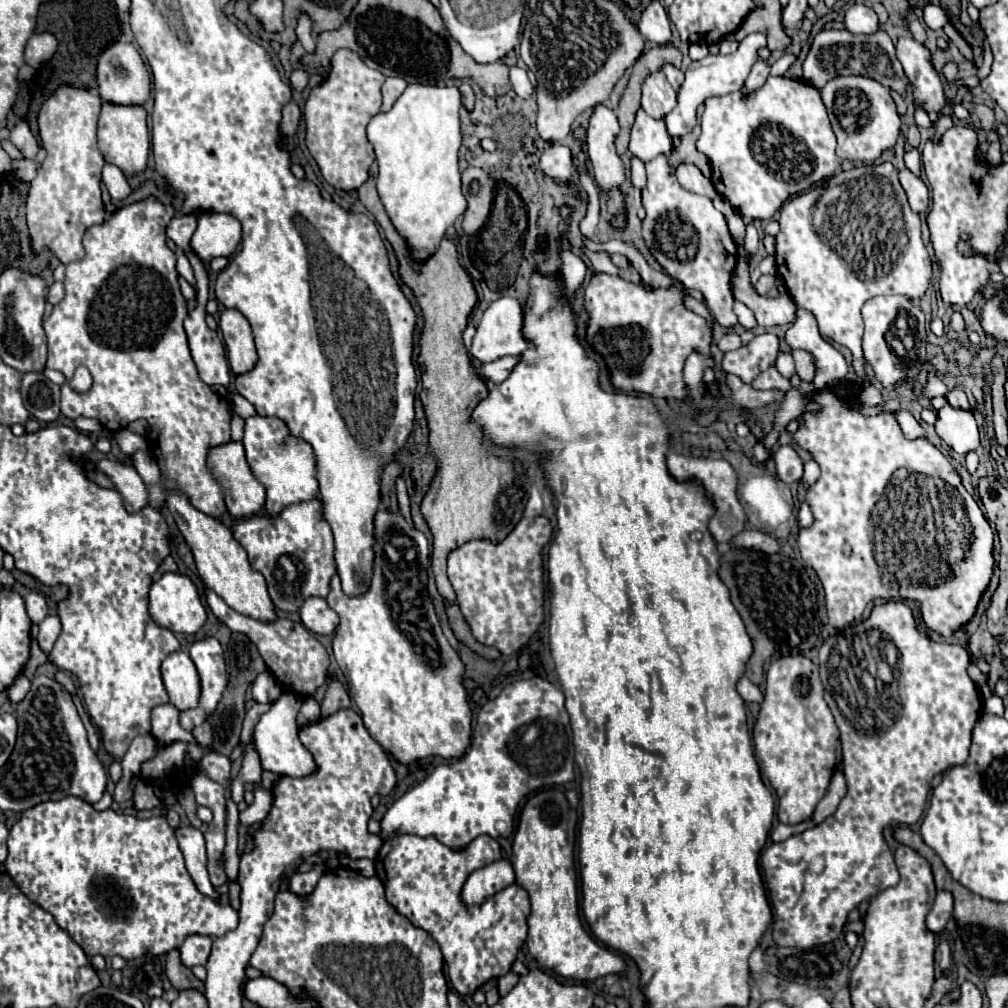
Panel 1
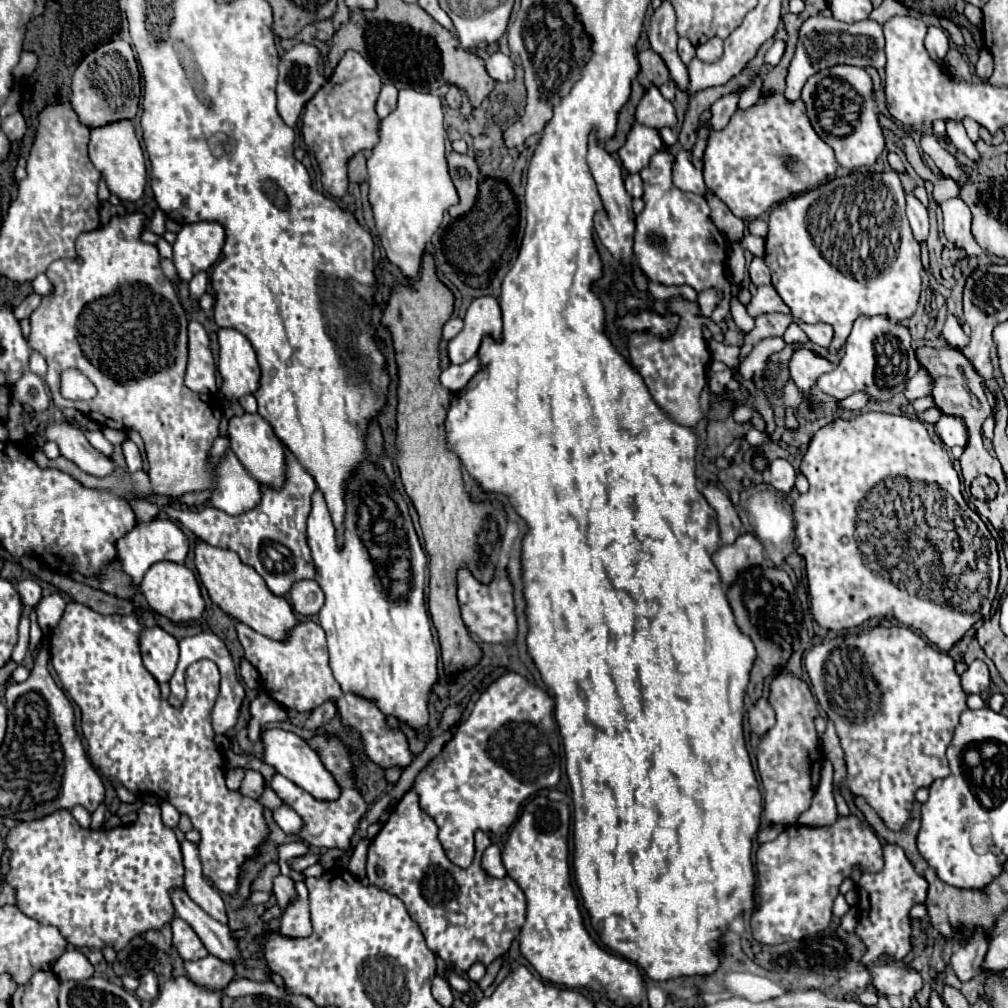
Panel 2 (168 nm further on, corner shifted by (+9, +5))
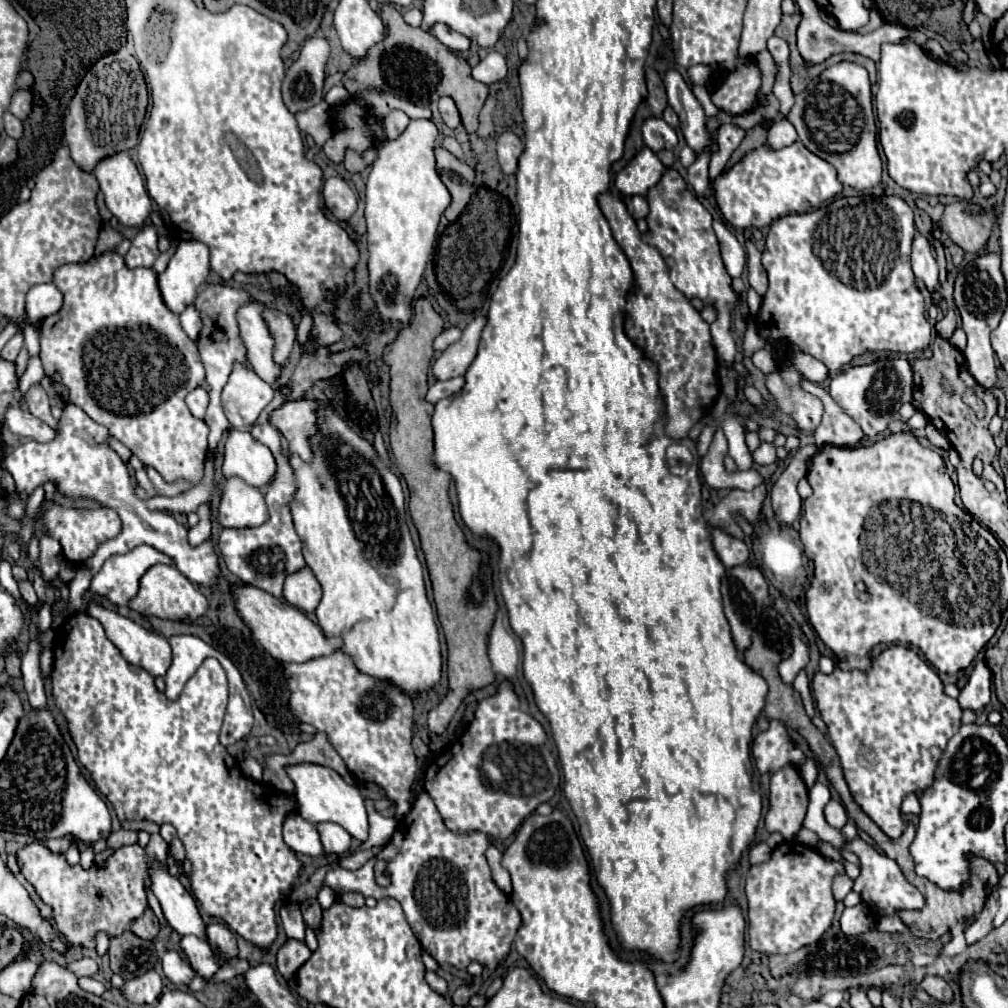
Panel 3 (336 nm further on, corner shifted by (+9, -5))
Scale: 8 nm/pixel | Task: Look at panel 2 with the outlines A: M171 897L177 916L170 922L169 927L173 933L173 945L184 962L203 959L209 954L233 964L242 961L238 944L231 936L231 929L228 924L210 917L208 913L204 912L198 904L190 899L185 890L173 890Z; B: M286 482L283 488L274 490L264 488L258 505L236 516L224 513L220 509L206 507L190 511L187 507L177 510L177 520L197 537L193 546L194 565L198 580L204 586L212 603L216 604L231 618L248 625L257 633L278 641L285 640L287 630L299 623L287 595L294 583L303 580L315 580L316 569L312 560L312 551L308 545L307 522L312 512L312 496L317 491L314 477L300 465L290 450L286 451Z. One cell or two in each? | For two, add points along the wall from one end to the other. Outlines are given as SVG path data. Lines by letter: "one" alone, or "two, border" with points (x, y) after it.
A: two, border (177, 916), (195, 932), (209, 953)
B: two, border (197, 538), (202, 538), (214, 546), (233, 550), (255, 571), (271, 592), (286, 598)

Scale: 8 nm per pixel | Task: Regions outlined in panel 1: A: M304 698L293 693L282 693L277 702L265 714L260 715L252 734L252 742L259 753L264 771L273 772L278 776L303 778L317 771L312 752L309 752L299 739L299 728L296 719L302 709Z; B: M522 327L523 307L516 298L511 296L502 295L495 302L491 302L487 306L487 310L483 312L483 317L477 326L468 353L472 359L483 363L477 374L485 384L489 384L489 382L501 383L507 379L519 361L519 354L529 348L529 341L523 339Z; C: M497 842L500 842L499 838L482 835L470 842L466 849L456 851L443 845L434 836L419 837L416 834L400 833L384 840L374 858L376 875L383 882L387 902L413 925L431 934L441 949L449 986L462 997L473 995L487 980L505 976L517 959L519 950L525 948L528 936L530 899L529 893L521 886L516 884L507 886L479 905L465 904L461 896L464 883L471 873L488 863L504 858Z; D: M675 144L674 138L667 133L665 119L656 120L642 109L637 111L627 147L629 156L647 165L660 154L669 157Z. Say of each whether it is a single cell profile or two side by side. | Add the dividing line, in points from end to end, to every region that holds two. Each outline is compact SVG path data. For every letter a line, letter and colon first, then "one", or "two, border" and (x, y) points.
A: one
B: two, border (518, 357), (505, 355), (483, 363)
C: one
D: one

